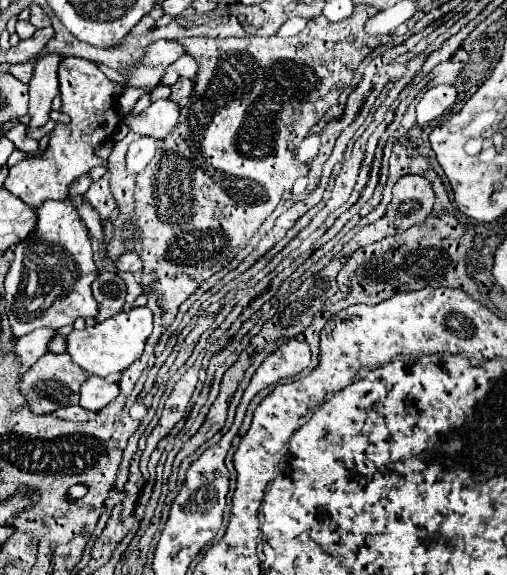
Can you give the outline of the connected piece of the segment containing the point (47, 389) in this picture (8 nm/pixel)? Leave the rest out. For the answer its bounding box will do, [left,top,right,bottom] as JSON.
[18,352,88,414]

